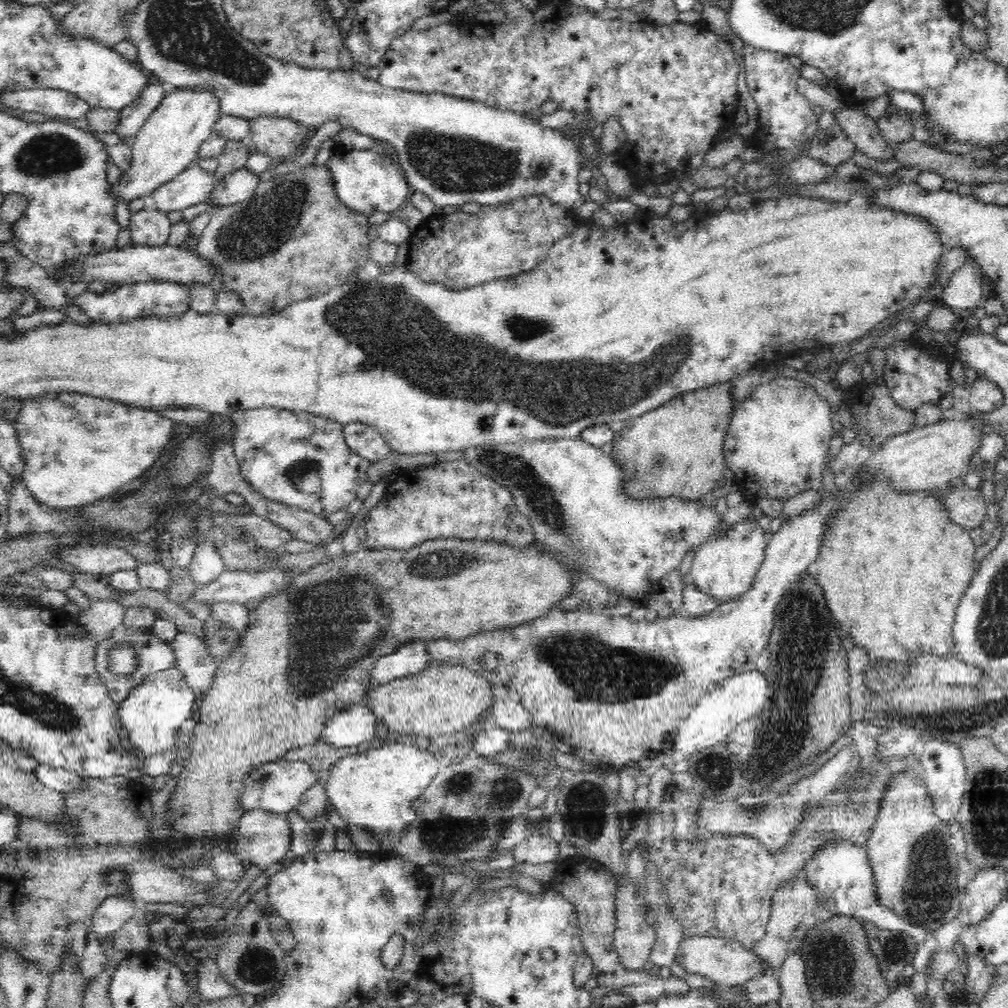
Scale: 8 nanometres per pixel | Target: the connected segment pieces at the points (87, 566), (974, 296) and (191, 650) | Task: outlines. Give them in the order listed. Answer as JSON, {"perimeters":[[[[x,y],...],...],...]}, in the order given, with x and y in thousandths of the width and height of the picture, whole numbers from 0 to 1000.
{"perimeters":[[[[107,540],[69,543],[60,555],[68,558],[80,568],[105,571],[117,565],[134,565],[138,560],[124,544]]],[[[961,257],[952,268],[944,272],[936,288],[938,304],[952,313],[964,311],[974,298],[975,268]]],[[[177,628],[170,636],[175,648],[177,665],[189,684],[196,688],[207,685],[220,653],[214,653],[203,640],[202,634],[190,628]]]]}

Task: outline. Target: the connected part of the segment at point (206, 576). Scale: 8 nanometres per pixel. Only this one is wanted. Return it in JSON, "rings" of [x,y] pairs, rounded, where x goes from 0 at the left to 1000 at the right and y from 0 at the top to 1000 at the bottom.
{"rings":[[[206,534],[202,538],[195,538],[193,551],[187,564],[194,579],[204,579],[214,575],[225,565],[225,561],[216,548],[213,538]]]}

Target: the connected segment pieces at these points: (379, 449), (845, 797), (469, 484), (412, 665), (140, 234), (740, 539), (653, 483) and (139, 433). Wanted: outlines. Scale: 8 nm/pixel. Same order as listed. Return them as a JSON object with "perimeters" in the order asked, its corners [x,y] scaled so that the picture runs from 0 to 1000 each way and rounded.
{"perimeters":[[[[347,419],[340,423],[343,440],[353,450],[365,455],[368,459],[383,454],[388,448],[382,435],[361,419]]],[[[847,640],[845,645],[840,648],[841,651],[841,667],[843,667],[843,688],[842,691],[844,692],[844,722],[842,723],[842,729],[845,732],[845,738],[847,739],[847,750],[849,750],[849,753],[853,754],[853,757],[855,757],[855,762],[857,764],[869,764],[871,772],[869,774],[865,774],[863,776],[863,782],[859,784],[859,786],[855,786],[855,788],[840,788],[838,784],[834,782],[834,778],[831,778],[831,784],[827,784],[827,786],[823,786],[819,792],[815,792],[815,794],[813,794],[813,797],[811,799],[804,799],[803,802],[803,809],[799,810],[799,813],[797,814],[794,814],[789,819],[789,824],[787,825],[787,829],[790,829],[789,833],[784,833],[784,836],[782,836],[780,841],[778,843],[774,843],[774,845],[763,845],[757,837],[749,830],[744,828],[718,828],[717,826],[706,826],[704,824],[700,824],[697,820],[694,820],[692,817],[692,794],[696,792],[696,789],[691,783],[687,782],[683,784],[674,784],[671,781],[667,780],[663,786],[658,790],[658,794],[656,797],[650,797],[645,802],[643,802],[640,806],[640,813],[639,814],[642,816],[643,822],[642,822],[642,828],[637,833],[637,840],[636,840],[636,848],[637,851],[641,854],[647,854],[655,860],[655,869],[657,872],[657,875],[659,876],[659,879],[661,880],[662,886],[663,886],[663,895],[664,898],[667,900],[668,908],[672,909],[672,912],[677,916],[677,921],[679,924],[679,929],[709,929],[713,931],[718,932],[727,932],[728,934],[732,934],[738,940],[742,942],[746,942],[748,938],[758,929],[760,928],[761,923],[761,917],[762,909],[765,905],[765,897],[767,895],[767,888],[774,879],[774,877],[778,877],[780,873],[783,873],[785,871],[790,871],[792,869],[796,868],[796,862],[798,862],[798,859],[800,858],[800,855],[807,849],[807,846],[811,845],[811,842],[814,839],[815,835],[823,835],[823,833],[827,833],[827,831],[836,831],[836,833],[844,833],[845,835],[848,835],[849,837],[858,838],[860,836],[859,831],[863,831],[866,818],[865,815],[869,813],[869,808],[871,806],[871,802],[873,800],[873,795],[875,795],[875,790],[877,789],[877,786],[882,782],[882,779],[884,778],[884,775],[887,773],[887,770],[890,770],[892,767],[895,766],[895,764],[899,764],[899,762],[914,762],[914,756],[913,751],[907,752],[907,750],[902,749],[899,750],[899,752],[893,752],[893,754],[885,754],[883,758],[877,758],[877,760],[868,760],[866,758],[866,747],[868,746],[869,740],[870,740],[870,733],[873,731],[873,728],[876,726],[876,723],[873,720],[865,718],[865,716],[860,714],[860,695],[857,693],[857,676],[855,676],[855,667],[859,665],[859,661],[861,661],[861,655],[862,651],[859,651],[859,645],[858,642],[851,642],[850,640]]],[[[458,455],[396,466],[374,501],[351,517],[362,523],[365,544],[405,545],[424,536],[443,534],[501,538],[505,519],[514,509],[504,484]]],[[[413,635],[405,641],[393,644],[393,647],[378,651],[369,659],[367,683],[385,679],[389,675],[400,674],[419,667],[429,657],[423,648],[421,637]]],[[[139,207],[129,215],[127,226],[131,242],[143,245],[165,244],[171,223],[167,214],[157,207]]],[[[739,518],[720,520],[714,528],[706,528],[698,540],[688,546],[684,570],[692,585],[703,589],[714,598],[725,596],[731,591],[742,587],[749,576],[750,568],[757,561],[760,550],[760,532],[758,526],[750,522],[738,524]]],[[[720,378],[718,381],[681,388],[637,413],[618,418],[618,424],[610,431],[606,453],[616,464],[619,488],[625,494],[637,496],[643,492],[653,492],[657,495],[675,493],[683,497],[695,497],[695,494],[710,486],[712,476],[717,474],[718,431],[722,427],[729,399],[724,394],[724,384]]],[[[48,388],[24,396],[14,417],[20,452],[24,457],[22,471],[28,486],[38,498],[52,504],[77,504],[109,494],[113,488],[141,472],[160,452],[171,436],[173,419],[155,407],[140,406],[117,397],[79,391]]]]}

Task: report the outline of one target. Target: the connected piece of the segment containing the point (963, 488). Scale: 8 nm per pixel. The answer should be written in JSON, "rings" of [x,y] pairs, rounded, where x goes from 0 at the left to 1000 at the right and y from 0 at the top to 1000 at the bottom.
{"rings":[[[957,479],[935,486],[932,495],[942,507],[944,517],[960,526],[972,523],[979,512],[973,485],[962,484]]]}

